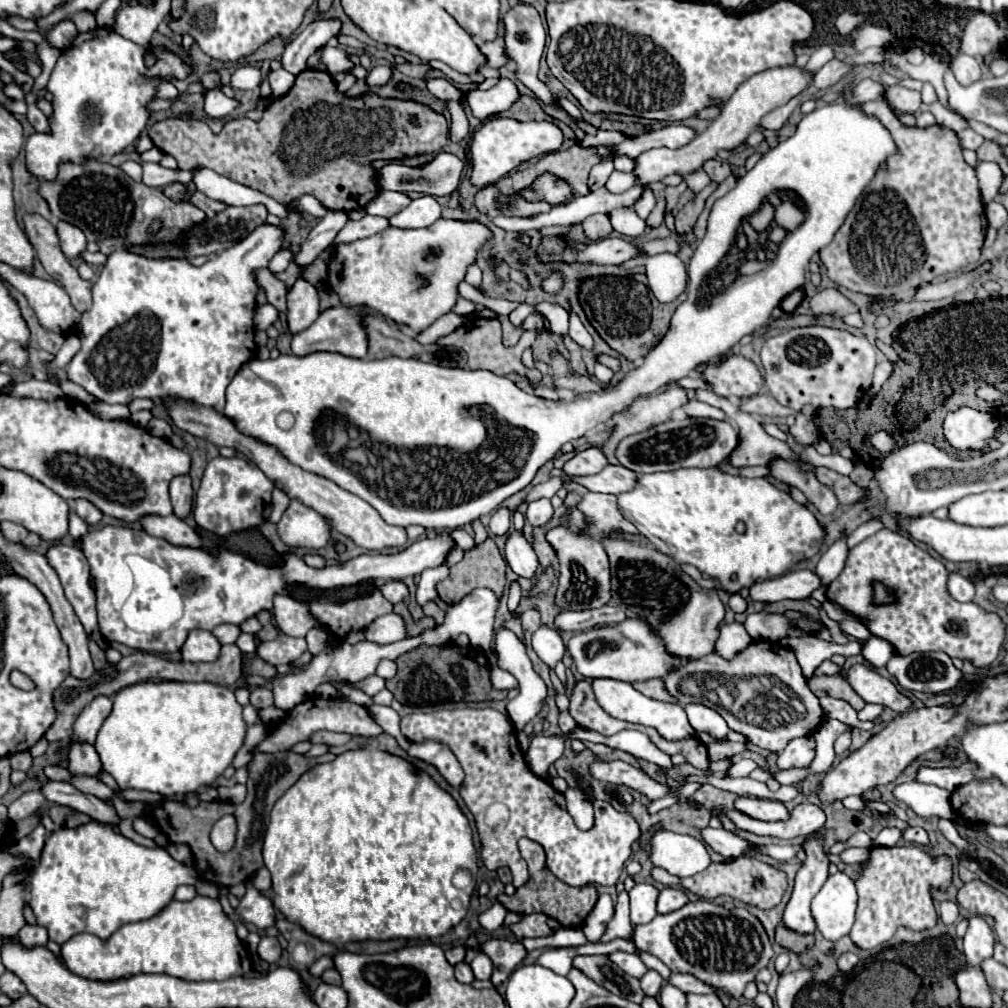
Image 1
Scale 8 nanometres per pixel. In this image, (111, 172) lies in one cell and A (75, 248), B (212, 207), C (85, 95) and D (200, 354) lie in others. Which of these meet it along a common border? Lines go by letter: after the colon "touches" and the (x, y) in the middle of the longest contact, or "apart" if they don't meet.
A: touches (74, 226)
B: touches (196, 206)
C: touches (73, 163)
D: touches (116, 250)

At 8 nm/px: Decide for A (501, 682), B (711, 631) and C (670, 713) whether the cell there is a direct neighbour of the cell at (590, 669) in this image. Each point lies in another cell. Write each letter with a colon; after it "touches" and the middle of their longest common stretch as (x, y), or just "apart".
A: apart
B: touches (661, 639)
C: touches (612, 679)

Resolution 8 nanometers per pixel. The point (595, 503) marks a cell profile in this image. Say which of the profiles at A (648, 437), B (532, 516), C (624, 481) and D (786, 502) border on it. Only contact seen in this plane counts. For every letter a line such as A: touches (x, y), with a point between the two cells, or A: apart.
A: apart
B: apart
C: touches (602, 492)
D: touches (624, 516)

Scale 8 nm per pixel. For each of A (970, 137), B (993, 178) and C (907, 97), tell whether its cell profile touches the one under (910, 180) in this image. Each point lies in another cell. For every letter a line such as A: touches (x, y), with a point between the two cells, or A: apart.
A: touches (959, 141)
B: touches (978, 187)
C: touches (891, 108)

